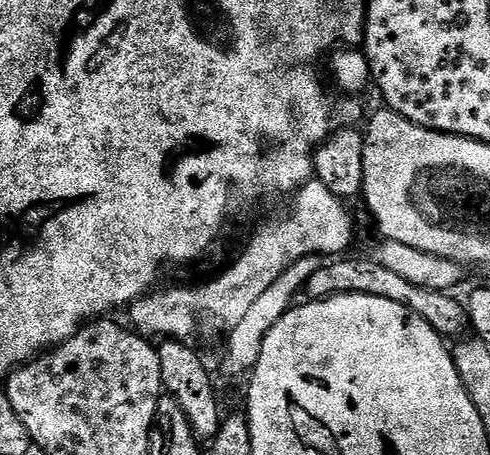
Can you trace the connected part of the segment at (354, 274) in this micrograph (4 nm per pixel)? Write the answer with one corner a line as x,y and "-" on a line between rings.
333,259
330,263
322,264
315,275
305,284
304,296
309,299
324,299
327,297
337,297
341,293
366,293
379,299
391,299
400,305
406,305
413,313
420,315
433,330
443,339
449,337
460,338
461,332
469,325
469,315
464,304
461,305
453,298
452,292
440,293
431,291
427,287
415,287
415,283
407,283
407,279
402,279
395,275
395,271
387,271
383,263
369,259
369,261
341,261
345,259

